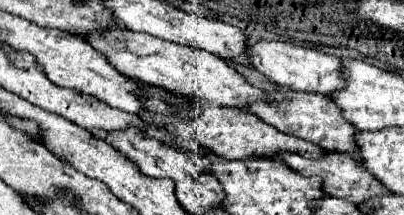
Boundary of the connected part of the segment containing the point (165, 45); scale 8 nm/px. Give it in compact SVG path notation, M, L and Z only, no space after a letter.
M111 30L105 34L89 34L85 36L87 42L93 44L95 50L105 54L109 62L125 76L139 80L147 86L163 88L171 94L183 94L183 98L191 100L207 100L215 106L225 106L225 108L239 108L247 110L249 104L265 100L265 92L251 86L237 70L233 70L227 62L221 58L197 50L197 48L187 48L179 44L171 44L169 40L153 38L149 34L139 34L131 30Z

